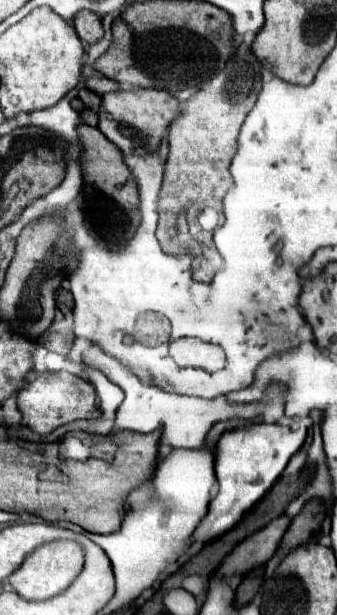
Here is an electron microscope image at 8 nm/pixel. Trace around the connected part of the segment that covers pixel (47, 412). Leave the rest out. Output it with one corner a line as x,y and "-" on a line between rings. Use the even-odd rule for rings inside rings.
43,372
37,378
25,382
25,386
17,394
17,406
23,414
23,424
33,428
37,434
51,434
55,428
79,420
79,418
97,418
101,416
95,406
95,390
93,386
75,374
69,372

